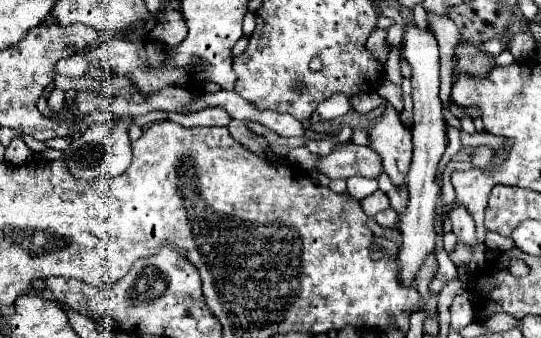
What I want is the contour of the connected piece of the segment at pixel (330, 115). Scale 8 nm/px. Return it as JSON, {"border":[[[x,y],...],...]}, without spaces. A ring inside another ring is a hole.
{"border":[[[335,93],[335,95],[331,95],[327,101],[323,101],[323,103],[317,107],[317,113],[321,115],[321,119],[331,121],[331,119],[337,119],[337,117],[345,115],[349,109],[351,109],[351,105],[349,105],[347,95]]]}

